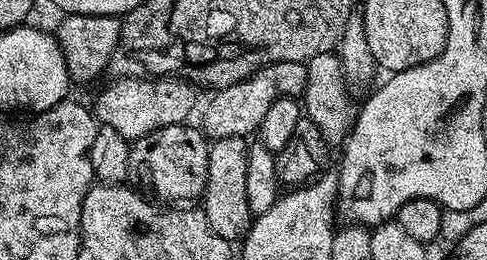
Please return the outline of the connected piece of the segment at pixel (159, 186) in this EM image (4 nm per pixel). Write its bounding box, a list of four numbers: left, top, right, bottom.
[131,123,209,205]

